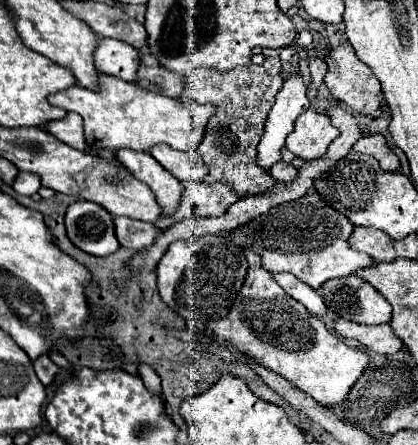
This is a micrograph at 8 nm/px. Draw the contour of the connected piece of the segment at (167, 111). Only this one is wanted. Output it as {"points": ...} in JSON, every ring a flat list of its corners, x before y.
{"points":[[100,75,98,91,84,89,80,85,68,87,68,91,58,91,48,97,48,101,66,111,76,111,84,119,86,145,90,149,134,149,150,151,158,143,166,143,174,149,196,151,202,141,204,127,214,113,214,105,182,103,178,99,164,97,154,91,140,89,136,83,122,81,118,77]]}

